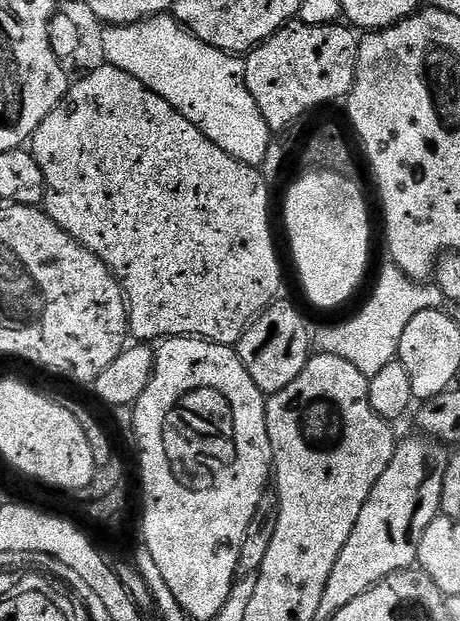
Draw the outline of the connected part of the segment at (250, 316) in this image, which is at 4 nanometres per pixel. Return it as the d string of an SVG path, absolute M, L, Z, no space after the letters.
M102 63L100 67L95 69L94 72L87 73L82 80L74 79L70 83L69 93L61 99L59 106L55 106L55 110L51 110L51 114L47 114L47 118L43 118L43 122L37 127L33 135L31 151L35 162L39 162L39 170L43 170L43 178L45 179L45 203L43 211L68 236L75 238L75 242L79 242L84 248L91 250L91 254L99 257L109 267L113 277L121 283L121 289L125 291L125 302L129 310L129 336L134 341L160 342L170 336L196 336L198 340L210 340L216 344L236 346L245 332L245 327L282 295L281 264L277 261L277 248L273 245L273 228L269 225L269 190L271 190L271 184L265 180L264 175L258 169L241 164L235 158L231 158L231 154L219 150L219 146L215 146L215 142L211 142L211 138L207 138L195 126L191 126L191 122L187 122L187 118L183 118L183 114L179 114L179 110L175 110L171 106L171 102L163 102L163 98L159 98L159 94L147 90L147 86L143 86L143 82L139 82L139 78L131 78L131 74L119 70L113 64Z

